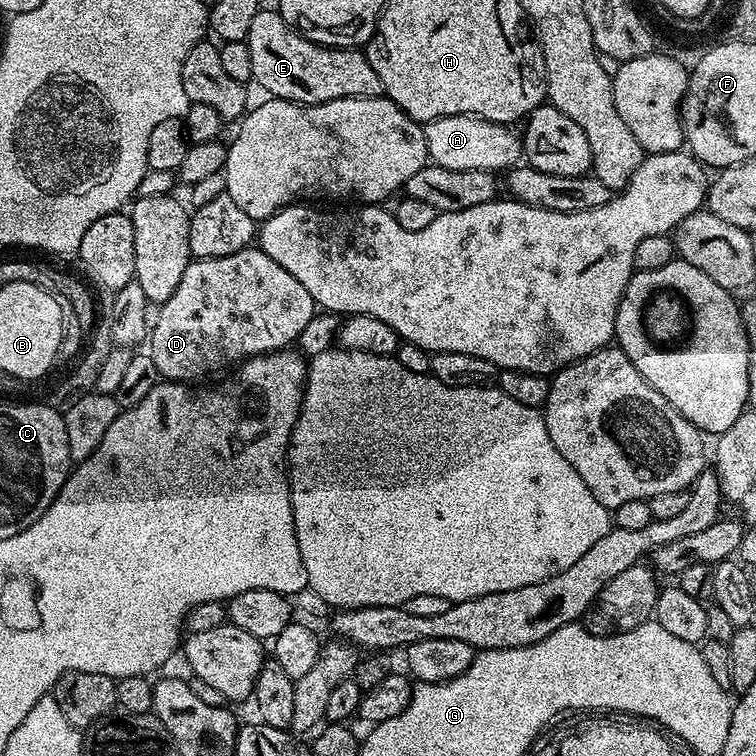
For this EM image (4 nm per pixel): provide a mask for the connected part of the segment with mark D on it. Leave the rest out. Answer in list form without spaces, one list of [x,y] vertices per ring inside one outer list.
[[[249,246],[229,256],[192,259],[186,274],[182,274],[182,282],[174,286],[174,294],[165,298],[157,312],[160,313],[155,313],[150,328],[150,355],[157,373],[165,380],[196,382],[201,379],[199,376],[227,364],[236,366],[250,356],[262,356],[291,345],[288,343],[293,343],[306,330],[310,318],[317,315],[318,306],[290,270],[282,270],[259,246]]]

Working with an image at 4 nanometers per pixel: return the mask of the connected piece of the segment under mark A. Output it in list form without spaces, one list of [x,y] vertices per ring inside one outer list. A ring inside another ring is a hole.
[[[443,116],[427,121],[423,129],[428,159],[438,168],[482,170],[496,174],[499,168],[511,169],[519,161],[516,159],[522,156],[521,137],[517,133],[515,136],[509,125],[481,120],[478,116]]]

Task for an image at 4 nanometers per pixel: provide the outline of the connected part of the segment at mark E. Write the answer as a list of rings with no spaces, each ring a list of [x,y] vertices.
[[[261,7],[250,25],[247,46],[250,50],[252,80],[277,100],[293,100],[295,104],[321,104],[347,96],[379,96],[384,87],[370,66],[367,55],[355,48],[327,48],[307,40],[291,28],[279,11]]]

